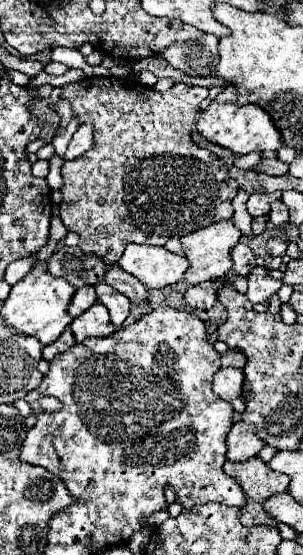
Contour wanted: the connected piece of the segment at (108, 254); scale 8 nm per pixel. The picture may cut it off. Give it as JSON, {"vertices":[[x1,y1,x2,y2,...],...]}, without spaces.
{"vertices":[[108,76,108,78,84,78,84,80,78,80,74,84,68,84,68,86,62,86,62,96,60,98,66,98,72,102,72,112,74,116,78,116,82,122,92,122,94,124,94,148,84,152,82,156,74,160,66,160,64,166,62,166,62,178,64,178,64,186,62,186,62,204,60,204,60,218,62,218,62,224,70,230,70,232,76,232,80,236,80,242,78,246,82,248,82,252,86,254,96,254,98,258,102,258,102,262,118,262,122,252,124,252,124,246,134,242,134,244,166,244,170,238,182,238,206,224,212,224,212,222,218,222,218,220,226,220,226,218,232,218,234,210,232,210,232,200,238,192,238,184,234,184,232,178,228,178,228,168,226,164,216,156,212,154,210,150,206,148,200,148,192,142,192,136,190,136,190,126,194,124,194,120,198,118,198,106,204,98,208,98,208,88,200,88,200,86,190,86,190,84,174,84,170,90,166,92,156,92,154,88,150,86,144,86,136,80,130,80,130,78,114,78,114,76]]}

